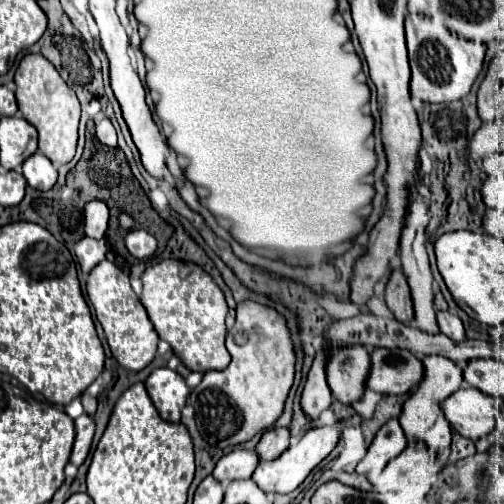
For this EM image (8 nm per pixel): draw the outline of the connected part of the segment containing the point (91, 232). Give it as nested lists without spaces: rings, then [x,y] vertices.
[[[92,200],[85,204],[83,216],[85,236],[100,240],[108,230],[108,206],[102,200]]]

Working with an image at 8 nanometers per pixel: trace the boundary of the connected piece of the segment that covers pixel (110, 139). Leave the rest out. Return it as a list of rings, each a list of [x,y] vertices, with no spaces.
[[[104,118],[102,122],[96,124],[96,136],[98,136],[98,140],[100,140],[104,146],[116,148],[116,130],[114,130],[114,126],[110,124],[108,118]]]

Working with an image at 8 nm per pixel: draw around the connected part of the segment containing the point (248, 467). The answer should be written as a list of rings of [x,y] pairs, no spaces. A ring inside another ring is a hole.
[[[232,450],[218,460],[212,476],[222,484],[228,484],[232,480],[248,480],[258,462],[260,460],[254,450]]]

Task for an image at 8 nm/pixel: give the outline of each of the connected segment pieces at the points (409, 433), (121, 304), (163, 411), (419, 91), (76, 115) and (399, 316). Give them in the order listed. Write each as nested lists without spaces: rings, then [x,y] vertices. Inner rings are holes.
[[[426,356],[422,364],[424,364],[424,378],[422,378],[418,390],[406,400],[404,410],[398,420],[402,422],[402,430],[404,430],[408,442],[426,444],[428,450],[436,452],[436,456],[444,462],[448,458],[450,446],[452,446],[452,428],[442,412],[442,402],[446,396],[454,394],[454,390],[460,388],[464,378],[462,378],[462,370],[454,362],[448,362],[448,358]]]
[[[104,260],[100,262],[88,276],[86,280],[86,292],[88,298],[96,310],[96,318],[100,320],[106,340],[110,344],[110,350],[114,358],[120,362],[120,366],[140,372],[144,370],[156,356],[156,346],[158,346],[158,334],[148,320],[148,314],[144,306],[140,304],[138,296],[130,288],[130,278],[124,274],[120,268],[116,268],[112,262]]]
[[[156,368],[144,384],[160,418],[174,424],[180,422],[180,410],[190,394],[184,378],[170,368]]]
[[[406,14],[406,42],[412,68],[410,94],[414,98],[430,104],[448,104],[468,96],[476,76],[482,70],[486,46],[458,40],[446,28],[434,26],[430,18],[418,14]],[[458,46],[464,50],[458,50]]]
[[[26,54],[16,70],[16,100],[22,116],[38,130],[38,150],[52,160],[54,166],[68,164],[76,152],[76,122],[80,122],[80,102],[74,90],[60,78],[58,70],[42,54]]]
[[[396,266],[388,278],[386,284],[386,304],[396,320],[408,322],[414,318],[414,302],[412,302],[412,290],[406,280],[406,274],[400,266]]]

